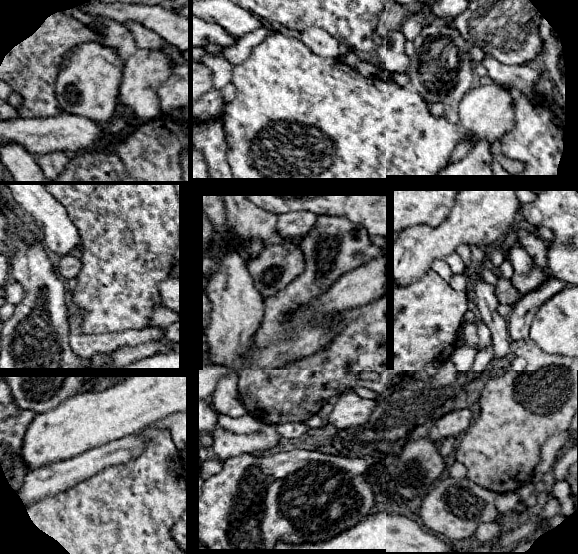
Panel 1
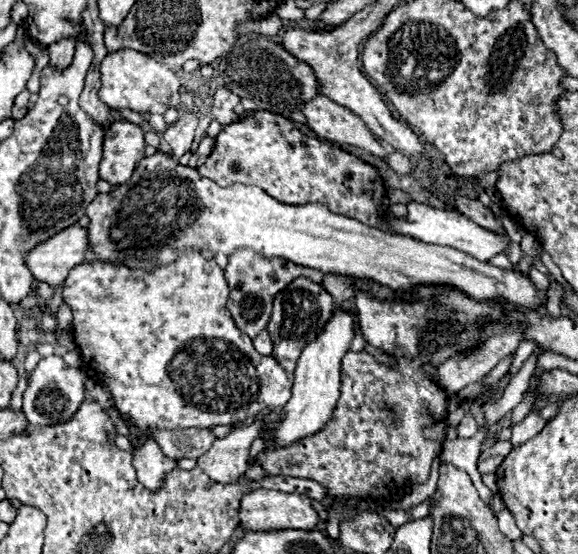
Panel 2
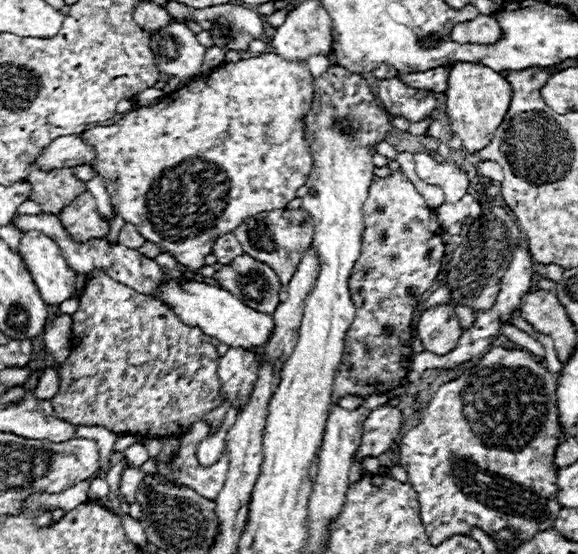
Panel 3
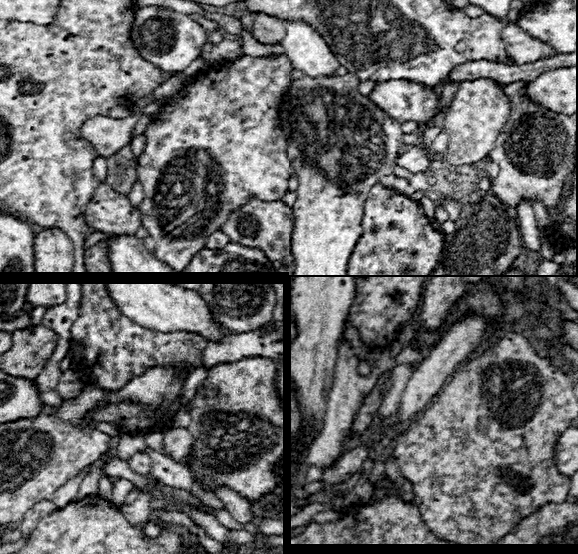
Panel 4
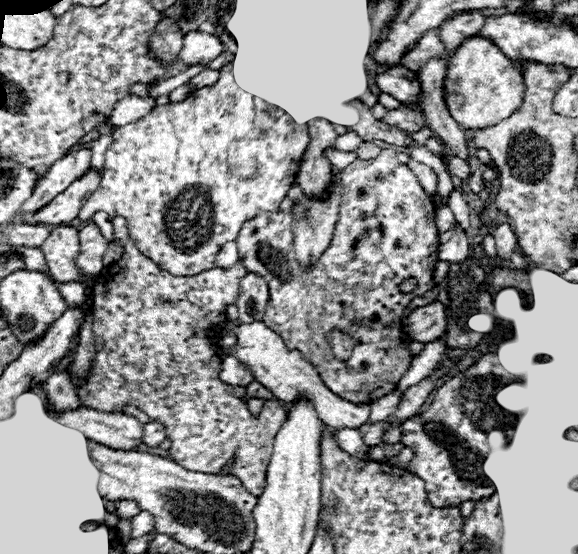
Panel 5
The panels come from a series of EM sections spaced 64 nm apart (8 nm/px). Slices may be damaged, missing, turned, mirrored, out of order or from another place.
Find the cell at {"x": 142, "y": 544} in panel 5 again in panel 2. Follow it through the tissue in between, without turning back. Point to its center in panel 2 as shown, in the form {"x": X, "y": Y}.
{"x": 526, "y": 430}

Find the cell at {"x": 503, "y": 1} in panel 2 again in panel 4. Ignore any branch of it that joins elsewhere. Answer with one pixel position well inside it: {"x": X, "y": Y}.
{"x": 576, "y": 448}

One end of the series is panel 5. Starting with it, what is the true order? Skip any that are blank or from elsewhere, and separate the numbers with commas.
5, 1, 3, 2, 4

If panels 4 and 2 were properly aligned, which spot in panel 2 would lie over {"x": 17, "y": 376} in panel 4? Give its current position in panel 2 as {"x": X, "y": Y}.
{"x": 389, "y": 549}

